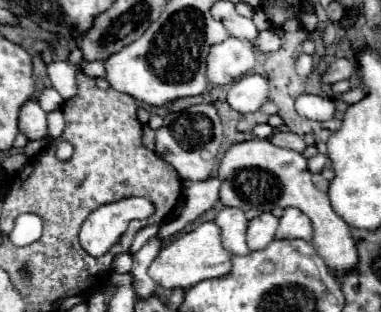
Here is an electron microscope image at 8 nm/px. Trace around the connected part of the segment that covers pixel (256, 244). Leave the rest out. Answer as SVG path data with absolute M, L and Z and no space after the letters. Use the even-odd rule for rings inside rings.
M264 212L256 218L252 218L248 222L248 234L246 234L246 242L250 250L262 250L266 248L276 234L278 228L278 218L274 218L270 212Z

